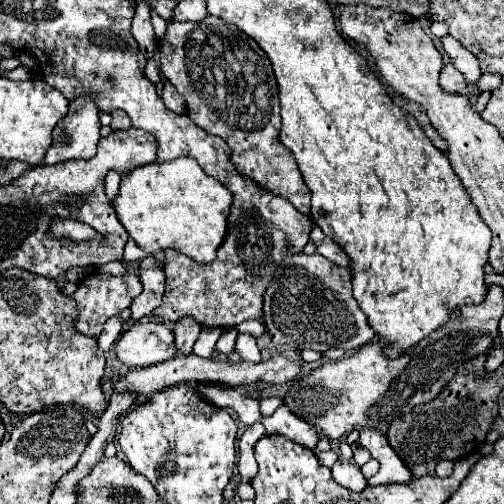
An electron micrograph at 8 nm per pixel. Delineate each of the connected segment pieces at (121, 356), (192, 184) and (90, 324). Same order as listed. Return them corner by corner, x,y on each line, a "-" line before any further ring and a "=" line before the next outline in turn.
133,322
113,344
115,356
129,368
145,368
177,356
173,332
165,324
=
179,158
165,164
153,162
123,176
113,208
143,252
159,254
173,248
199,264
207,264
225,240
231,202
231,192
219,180
209,178
193,158
=
129,272
125,276
111,276
111,274
87,274
81,282
77,292
73,294
73,300
77,302
79,308
79,320
75,322
77,332
97,338
103,330
103,324
111,318
121,314
125,308
131,306
133,298
137,298
141,294
141,282
137,278
137,274

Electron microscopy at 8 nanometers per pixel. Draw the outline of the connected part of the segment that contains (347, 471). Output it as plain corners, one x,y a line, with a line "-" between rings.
347,460
337,462
331,468
331,472
333,472
333,478
335,478
337,484
341,484
341,486
353,490
353,492
361,492
367,486
367,480
361,474
361,468
353,462
347,462

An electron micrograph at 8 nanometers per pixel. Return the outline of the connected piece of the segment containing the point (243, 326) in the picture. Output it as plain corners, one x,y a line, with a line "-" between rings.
245,320
245,322
241,322
241,324
237,326
237,330
239,330
239,332
249,332
249,334
253,334
255,338
259,338
259,336
265,334
265,324
263,324
261,320

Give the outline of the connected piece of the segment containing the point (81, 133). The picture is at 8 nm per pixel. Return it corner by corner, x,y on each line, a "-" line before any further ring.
75,98
67,116
53,130
53,144
45,154
45,164
93,158
99,142
99,110
91,98

